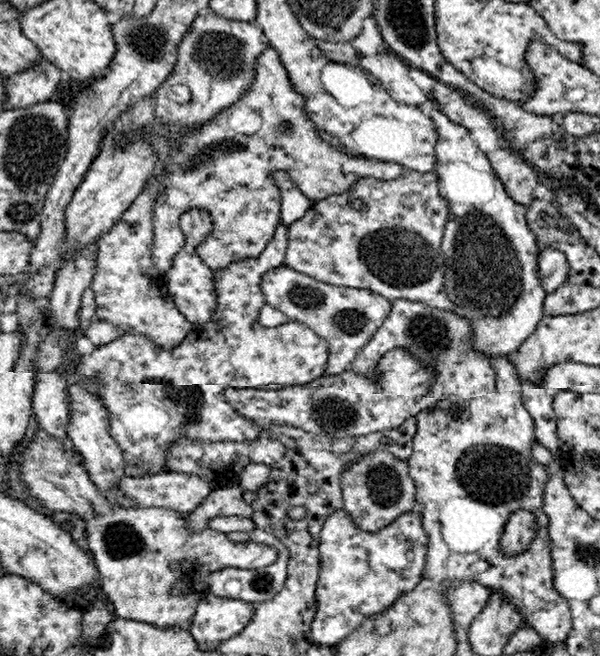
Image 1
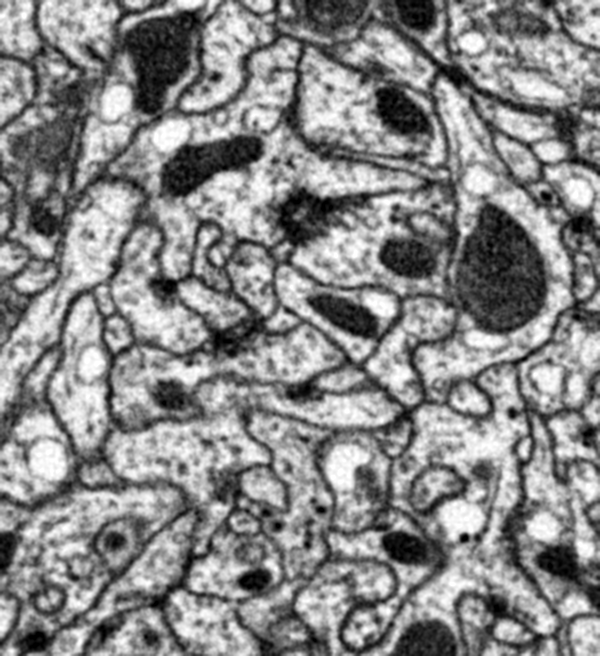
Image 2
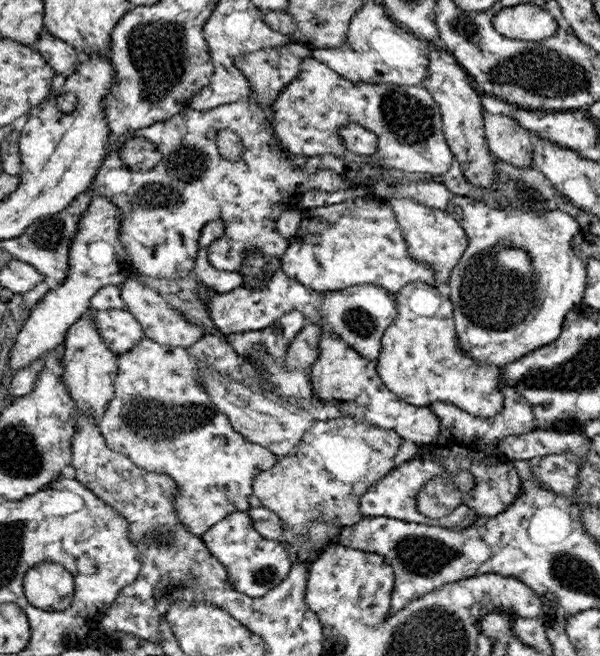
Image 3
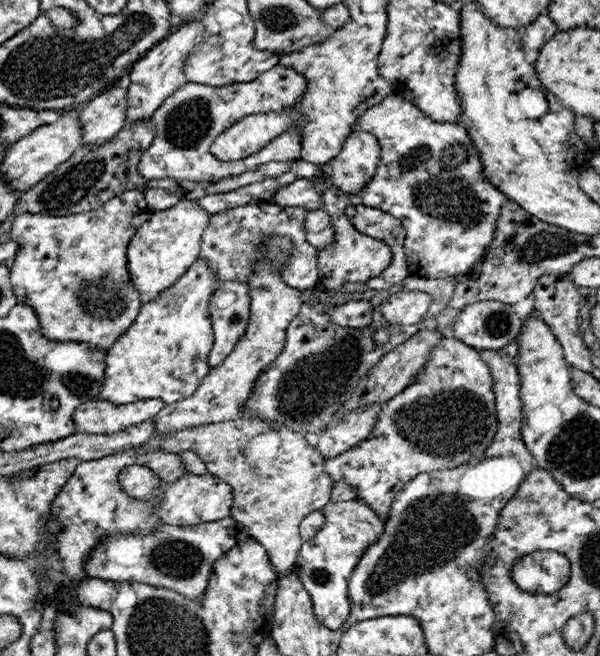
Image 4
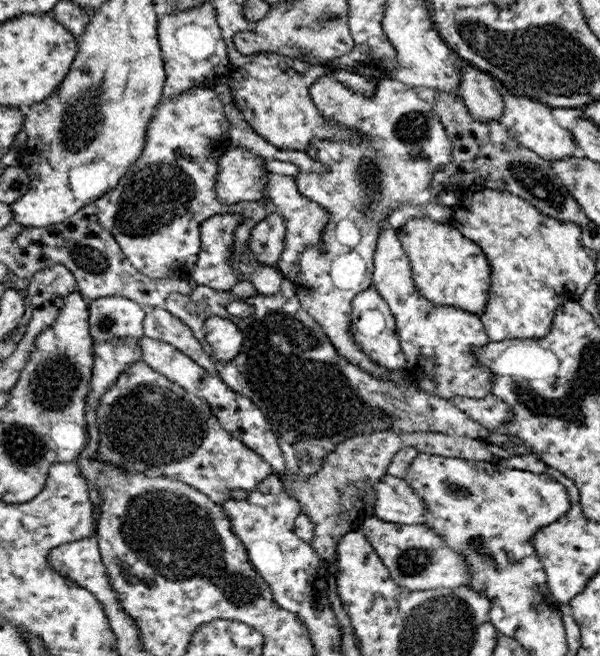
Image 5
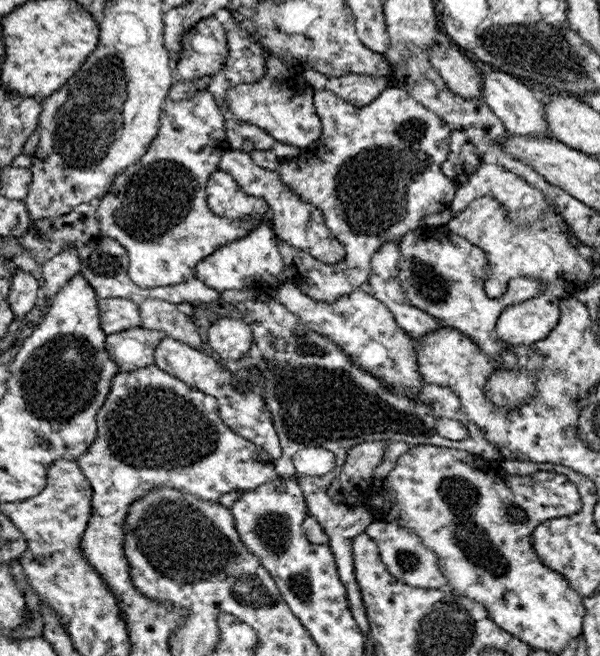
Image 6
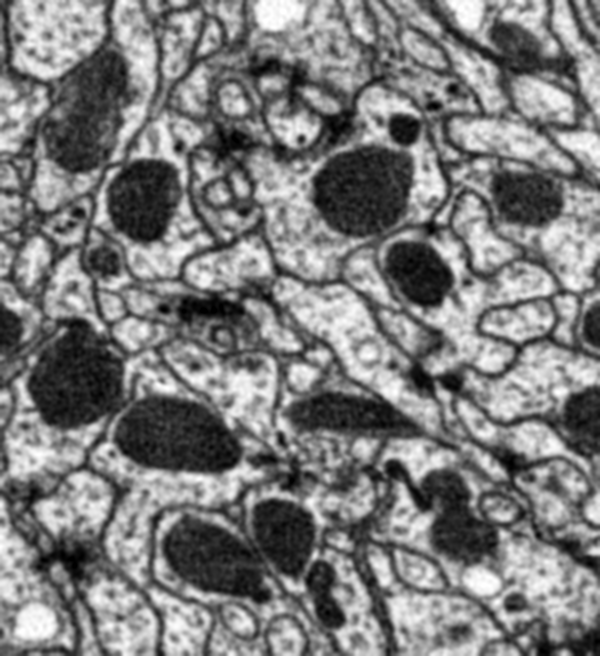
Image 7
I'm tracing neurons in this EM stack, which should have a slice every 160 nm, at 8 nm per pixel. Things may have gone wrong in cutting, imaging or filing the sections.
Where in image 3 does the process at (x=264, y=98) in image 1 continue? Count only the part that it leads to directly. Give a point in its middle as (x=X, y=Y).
(x=162, y=215)

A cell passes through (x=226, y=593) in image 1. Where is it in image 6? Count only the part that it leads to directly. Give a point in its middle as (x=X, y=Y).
(x=270, y=520)

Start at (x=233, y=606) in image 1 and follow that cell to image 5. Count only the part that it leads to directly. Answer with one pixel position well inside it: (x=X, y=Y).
(x=232, y=651)

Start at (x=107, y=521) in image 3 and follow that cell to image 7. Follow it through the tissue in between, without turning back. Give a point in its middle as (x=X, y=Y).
(x=129, y=627)

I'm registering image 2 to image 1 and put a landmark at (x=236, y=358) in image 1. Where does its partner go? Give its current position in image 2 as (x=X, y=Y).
(x=249, y=358)

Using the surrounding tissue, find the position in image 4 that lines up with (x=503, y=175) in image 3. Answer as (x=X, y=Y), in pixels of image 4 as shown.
(x=96, y=175)

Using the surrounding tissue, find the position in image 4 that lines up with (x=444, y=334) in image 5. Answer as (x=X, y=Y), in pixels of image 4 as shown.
(x=155, y=334)

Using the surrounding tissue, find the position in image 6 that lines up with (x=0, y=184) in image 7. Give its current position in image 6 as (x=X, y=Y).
(x=10, y=188)

